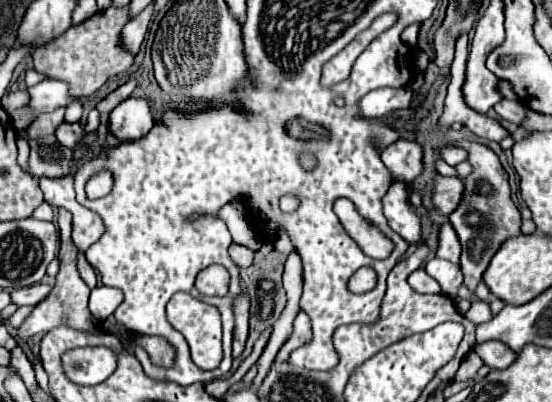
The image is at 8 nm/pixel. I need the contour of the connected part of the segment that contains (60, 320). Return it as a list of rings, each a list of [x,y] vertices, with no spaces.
[[[60,209],[57,218],[58,227],[60,227],[60,273],[56,275],[56,285],[52,289],[52,293],[40,303],[36,305],[36,309],[32,311],[32,315],[24,321],[24,325],[18,327],[18,333],[24,341],[28,341],[28,337],[36,335],[36,333],[48,333],[54,327],[62,327],[68,325],[76,331],[86,331],[86,333],[100,333],[100,321],[92,317],[90,309],[88,309],[88,297],[90,297],[90,289],[86,287],[86,283],[80,279],[78,269],[76,269],[76,261],[78,261],[78,249],[72,243],[72,215],[64,209]]]

